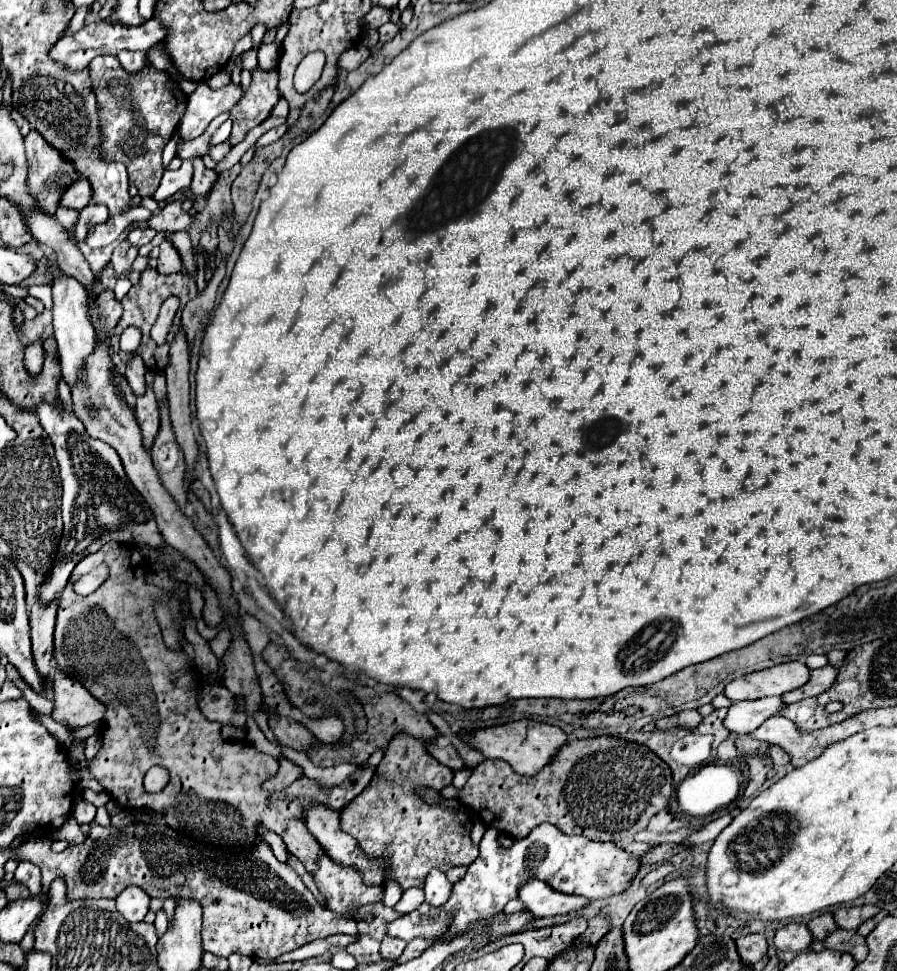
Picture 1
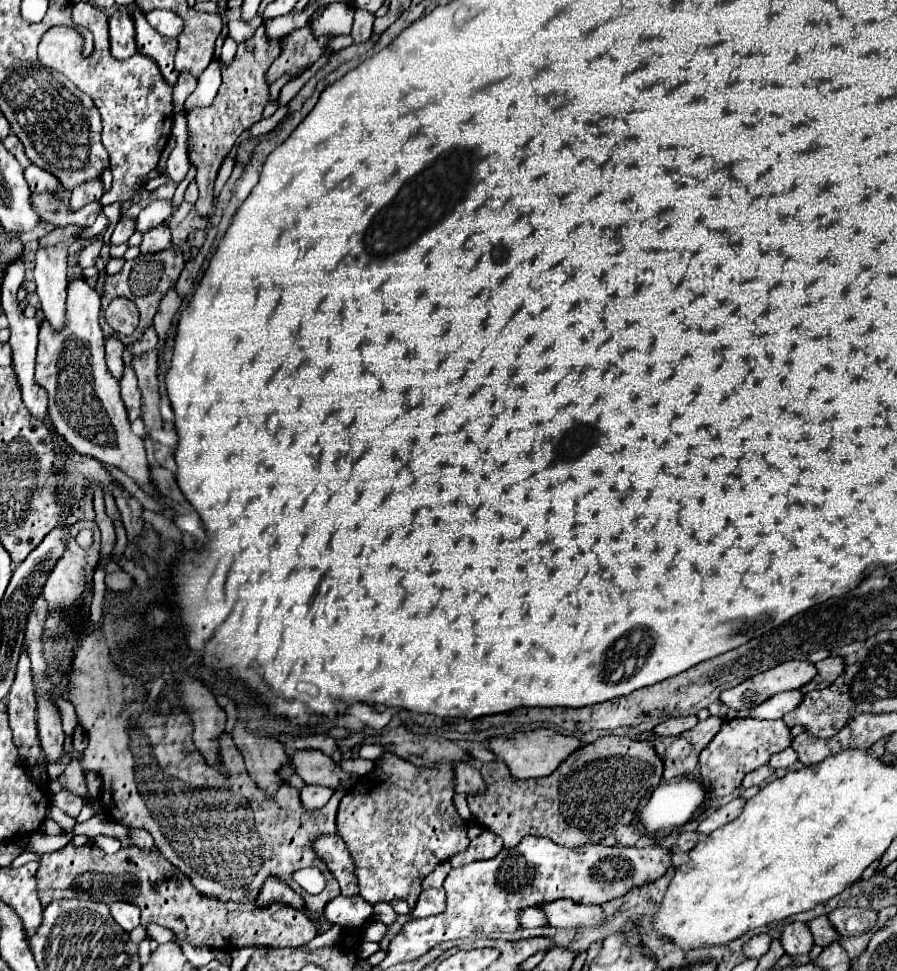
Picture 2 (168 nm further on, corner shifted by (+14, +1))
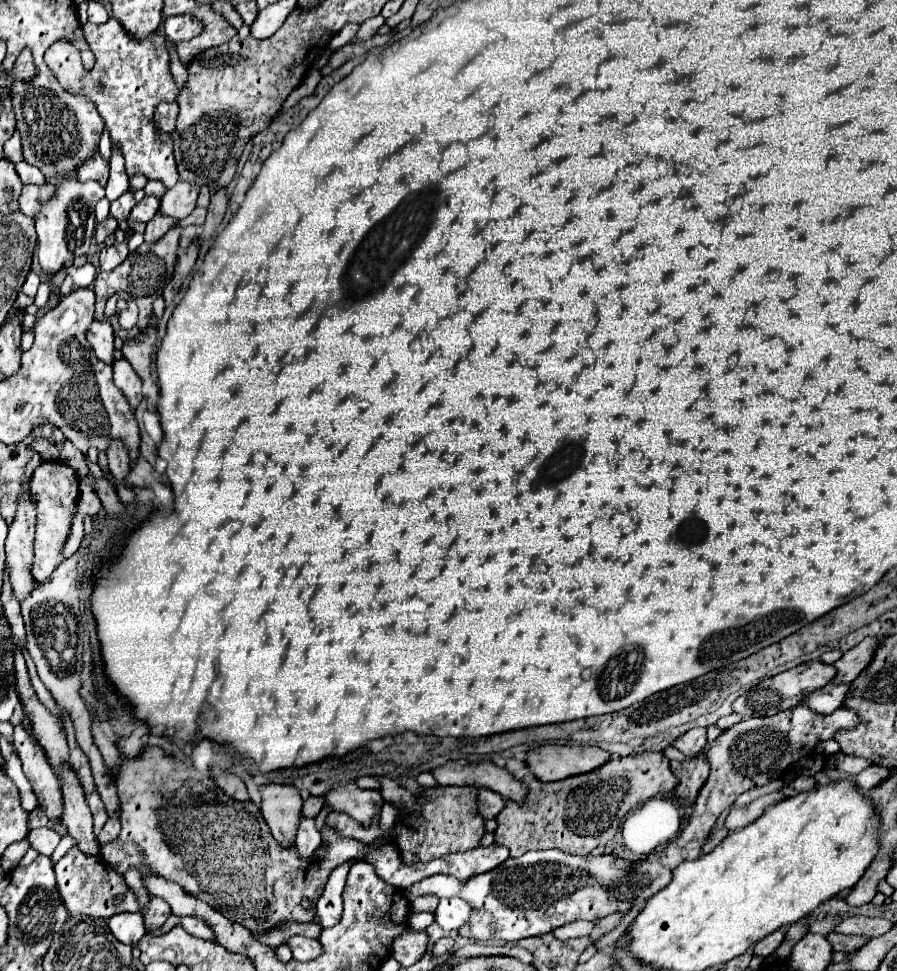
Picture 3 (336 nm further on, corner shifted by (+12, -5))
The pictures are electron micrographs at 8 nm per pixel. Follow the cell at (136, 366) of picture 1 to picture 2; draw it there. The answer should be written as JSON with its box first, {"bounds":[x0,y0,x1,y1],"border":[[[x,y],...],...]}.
{"bounds":[104,336,124,378],"border":[[[104,336],[104,346],[106,346],[106,364],[108,364],[108,370],[112,372],[114,378],[120,378],[122,370],[124,370],[124,362],[122,362],[124,344],[116,336]]]}

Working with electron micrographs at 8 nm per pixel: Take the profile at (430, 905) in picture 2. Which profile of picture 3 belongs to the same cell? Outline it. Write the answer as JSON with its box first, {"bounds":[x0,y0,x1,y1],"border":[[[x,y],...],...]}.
{"bounds":[434,898,470,930],"border":[[[440,898],[434,918],[444,930],[458,930],[468,922],[470,906],[462,898]]]}

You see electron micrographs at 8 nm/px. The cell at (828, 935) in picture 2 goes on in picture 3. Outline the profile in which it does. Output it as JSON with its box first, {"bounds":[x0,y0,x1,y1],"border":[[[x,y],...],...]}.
{"bounds":[826,932,868,952],"border":[[[830,932],[826,938],[832,944],[832,950],[842,950],[842,952],[856,950],[868,942],[868,938],[864,938],[864,936],[846,936],[846,934],[838,934],[838,932]]]}

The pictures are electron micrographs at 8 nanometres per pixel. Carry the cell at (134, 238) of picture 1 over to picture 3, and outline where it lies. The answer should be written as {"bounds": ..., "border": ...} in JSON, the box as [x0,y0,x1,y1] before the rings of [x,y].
{"bounds":[158,182,200,220],"border":[[[178,182],[174,188],[170,188],[160,198],[160,212],[158,214],[172,216],[174,220],[186,218],[194,210],[194,206],[196,206],[198,190],[200,190],[200,186],[196,186],[196,184]]]}

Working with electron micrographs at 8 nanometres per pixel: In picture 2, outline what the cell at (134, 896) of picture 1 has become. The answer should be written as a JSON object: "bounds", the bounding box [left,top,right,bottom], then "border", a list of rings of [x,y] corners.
{"bounds":[110,902,140,932],"border":[[[114,902],[114,904],[110,904],[110,914],[124,932],[132,932],[140,924],[140,910],[134,904]]]}

